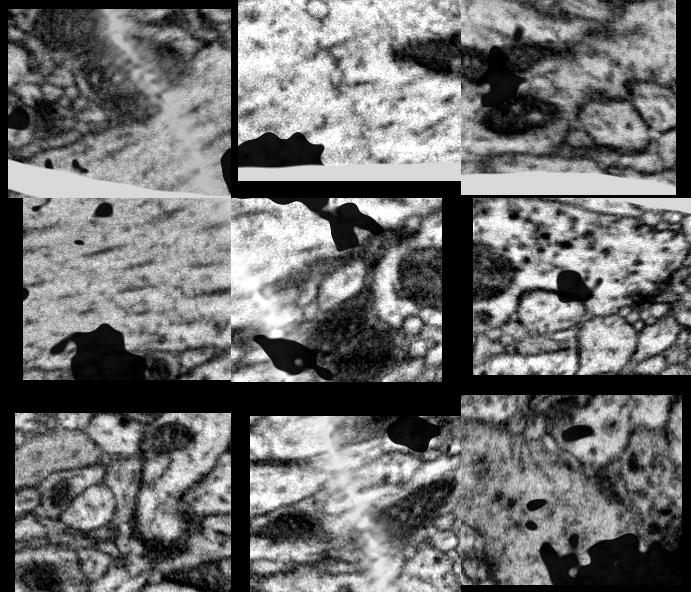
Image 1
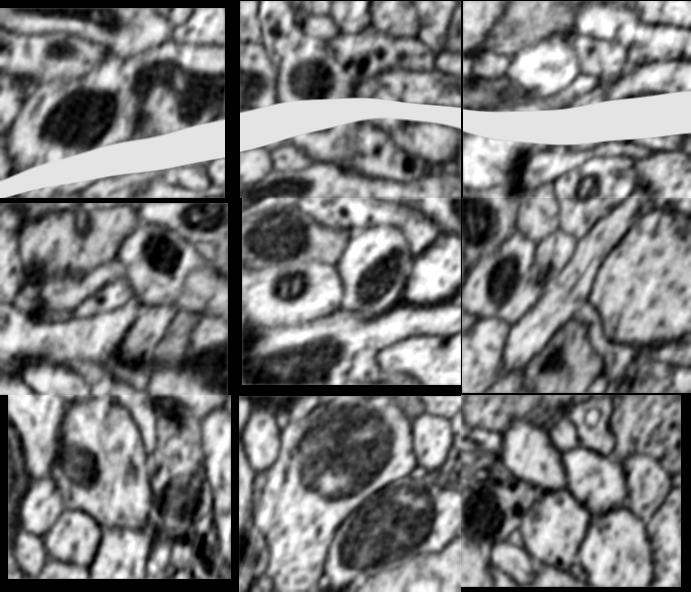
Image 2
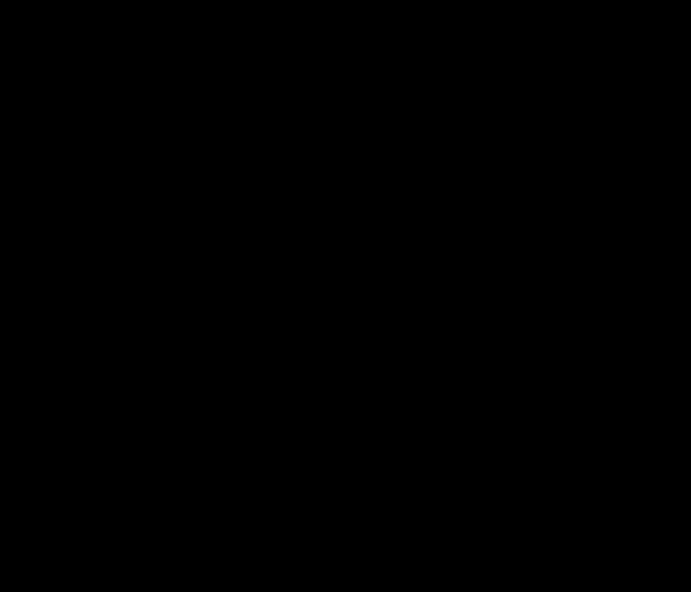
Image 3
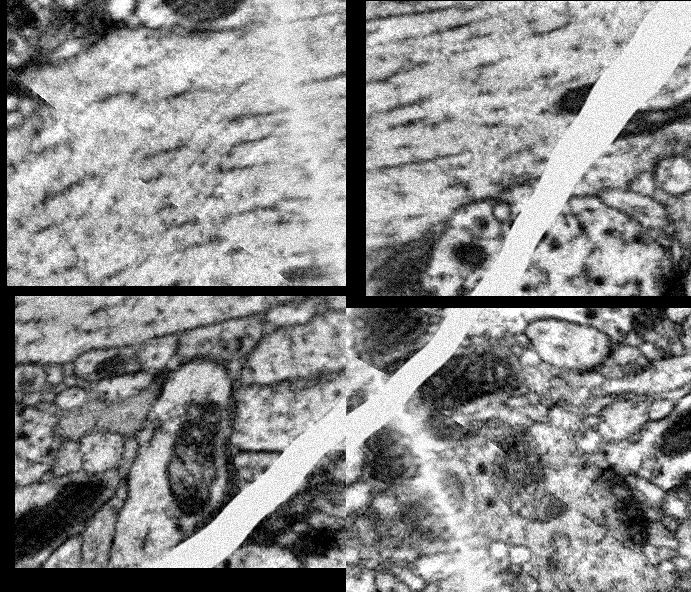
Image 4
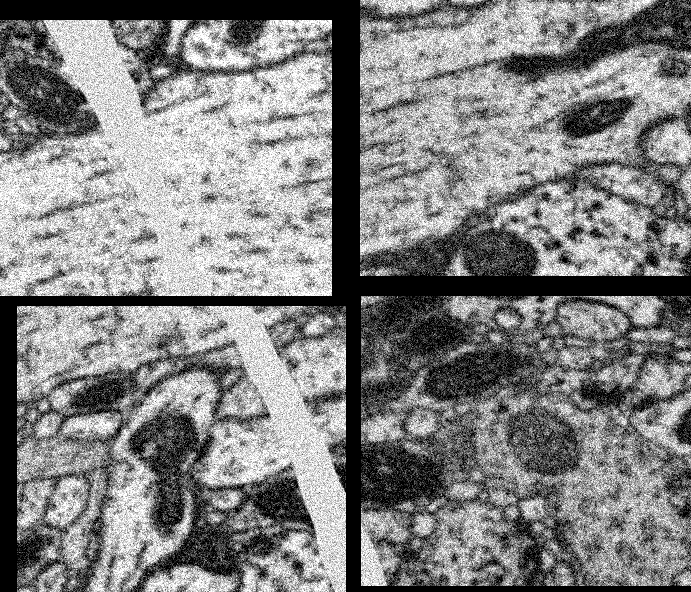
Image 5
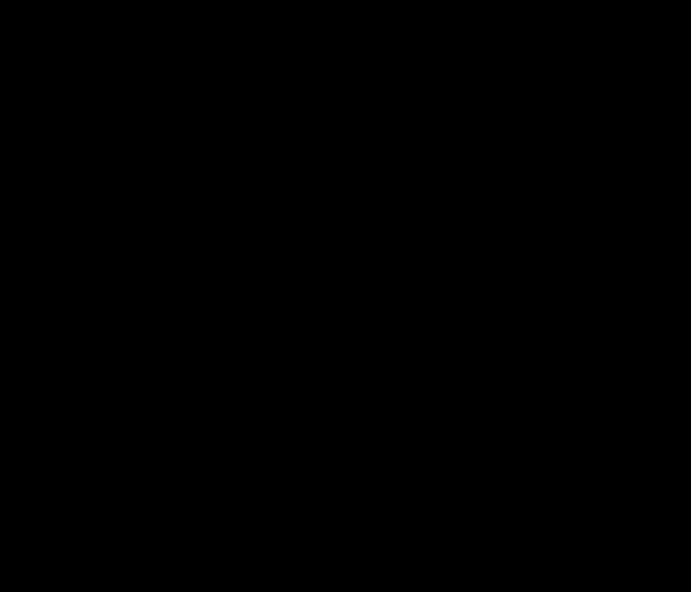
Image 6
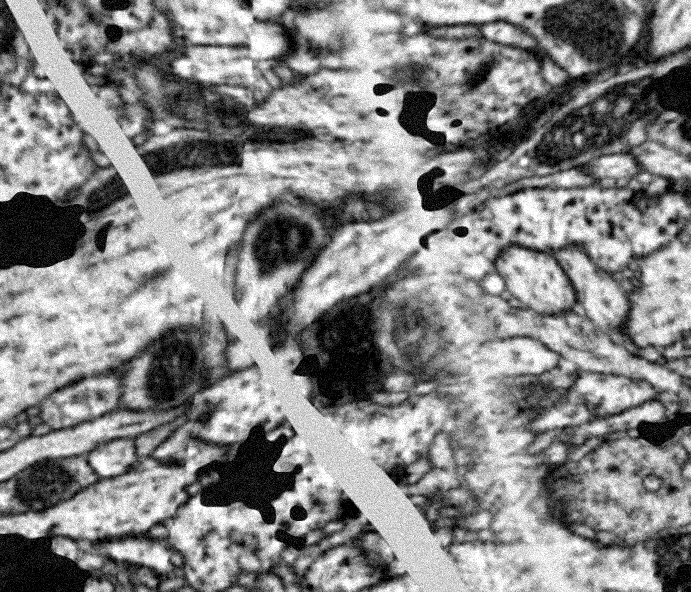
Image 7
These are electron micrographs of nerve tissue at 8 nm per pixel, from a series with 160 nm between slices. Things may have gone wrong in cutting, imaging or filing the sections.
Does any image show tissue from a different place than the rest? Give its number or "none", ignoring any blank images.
2

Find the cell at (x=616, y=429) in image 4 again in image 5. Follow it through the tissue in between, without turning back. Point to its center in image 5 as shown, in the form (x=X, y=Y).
(x=660, y=378)

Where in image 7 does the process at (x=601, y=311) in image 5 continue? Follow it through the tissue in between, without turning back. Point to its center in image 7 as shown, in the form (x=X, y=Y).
(x=538, y=281)

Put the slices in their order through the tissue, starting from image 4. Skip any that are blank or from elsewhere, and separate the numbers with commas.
4, 5, 1, 7

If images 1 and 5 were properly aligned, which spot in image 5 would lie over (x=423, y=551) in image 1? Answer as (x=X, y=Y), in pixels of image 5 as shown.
(x=463, y=497)

